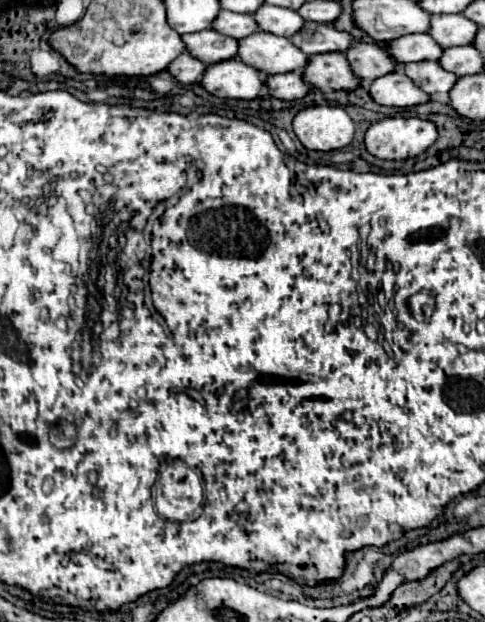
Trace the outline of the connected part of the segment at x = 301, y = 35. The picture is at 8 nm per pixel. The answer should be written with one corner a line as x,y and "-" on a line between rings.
306,22
300,32
292,36
292,42
306,54
328,54
328,52
348,52
354,44
352,34
336,30
332,24

